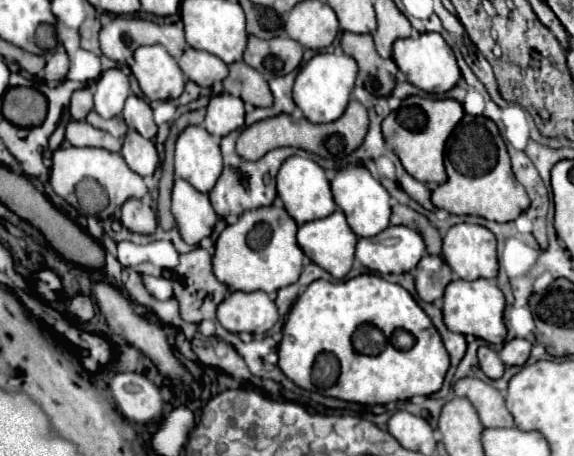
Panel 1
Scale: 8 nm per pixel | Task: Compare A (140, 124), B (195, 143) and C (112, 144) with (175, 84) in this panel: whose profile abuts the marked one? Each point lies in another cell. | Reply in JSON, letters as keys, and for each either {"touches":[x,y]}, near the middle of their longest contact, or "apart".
{"A":{"touches":[146,100]},"B":"apart","C":"apart"}

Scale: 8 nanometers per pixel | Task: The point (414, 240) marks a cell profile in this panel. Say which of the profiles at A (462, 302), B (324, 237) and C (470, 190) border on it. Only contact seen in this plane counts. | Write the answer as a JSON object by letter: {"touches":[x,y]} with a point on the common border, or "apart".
{"A":"apart","B":{"touches":[354,250]},"C":"apart"}

